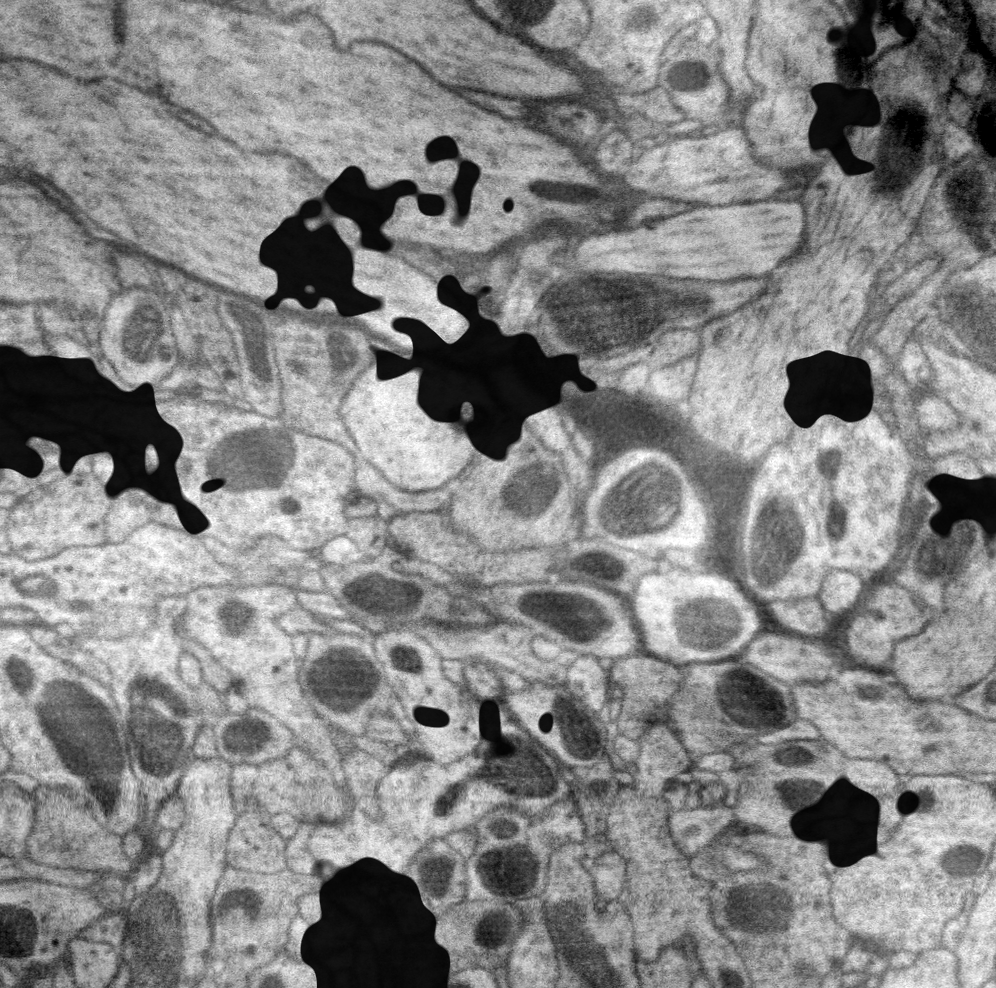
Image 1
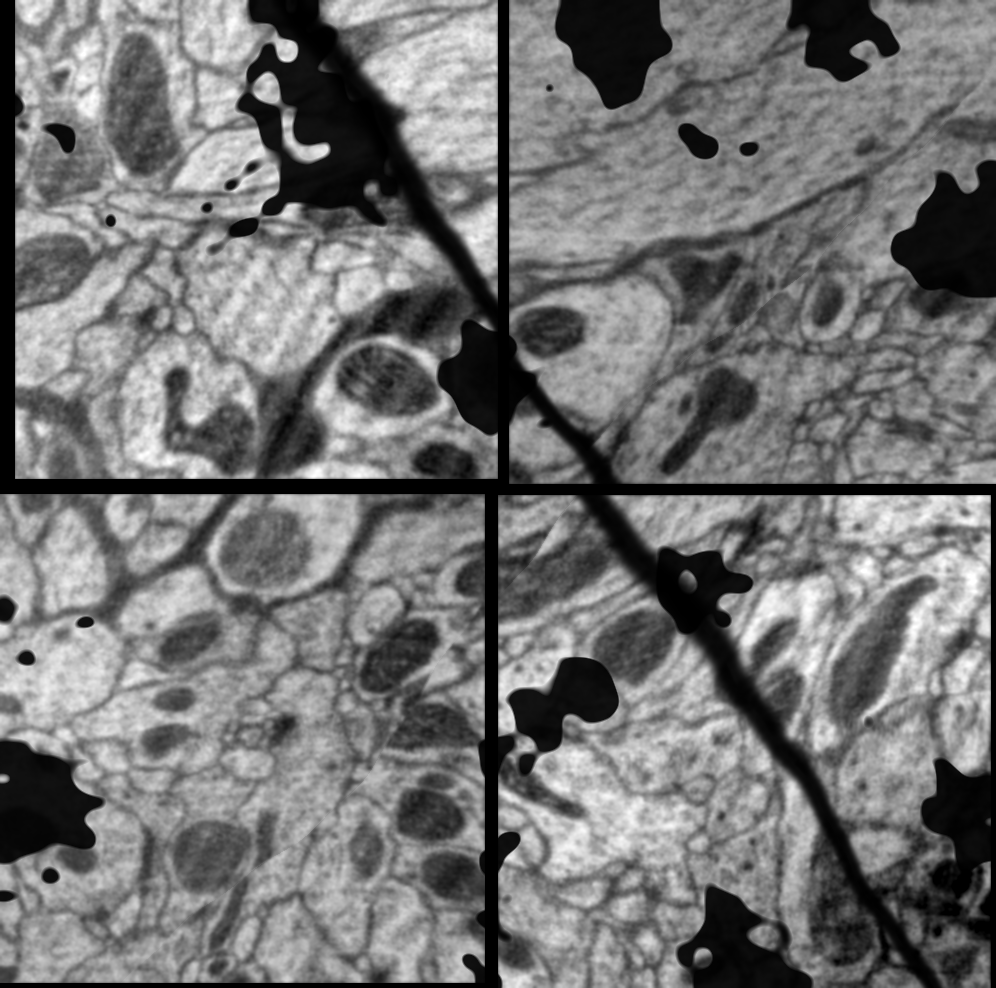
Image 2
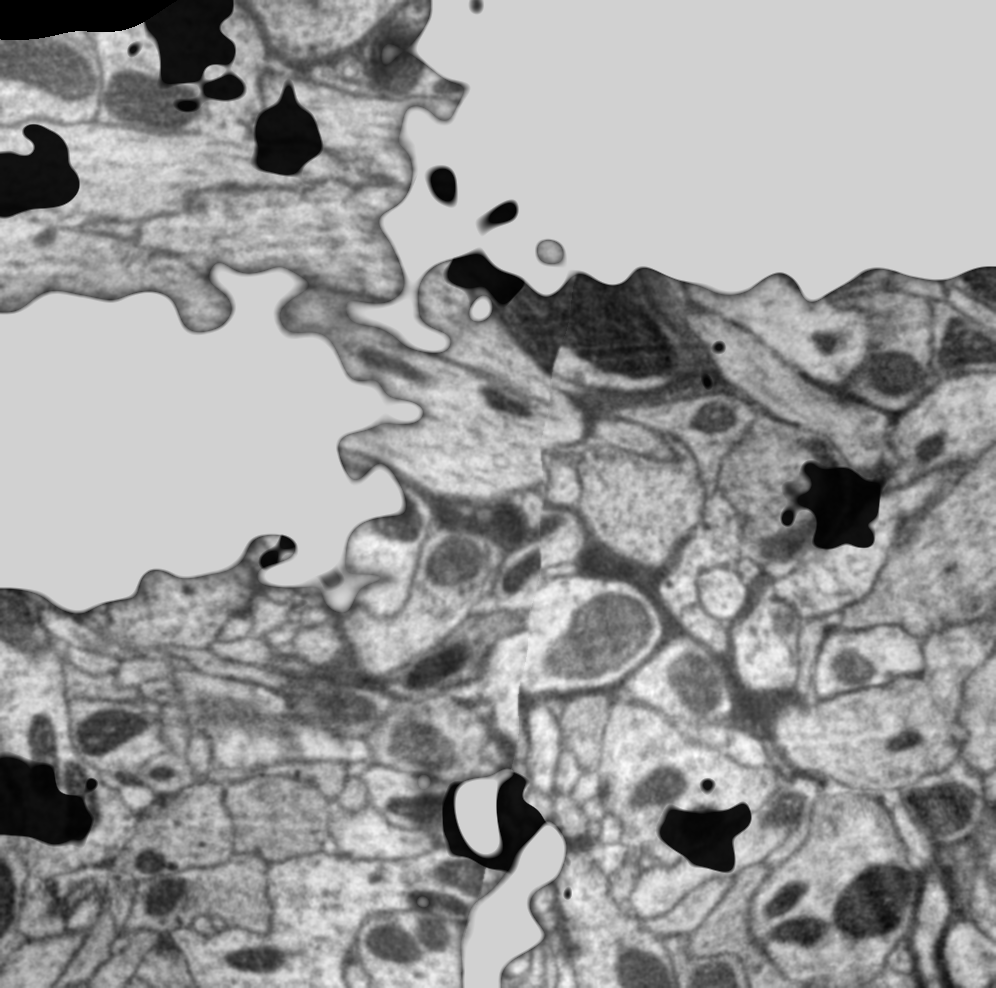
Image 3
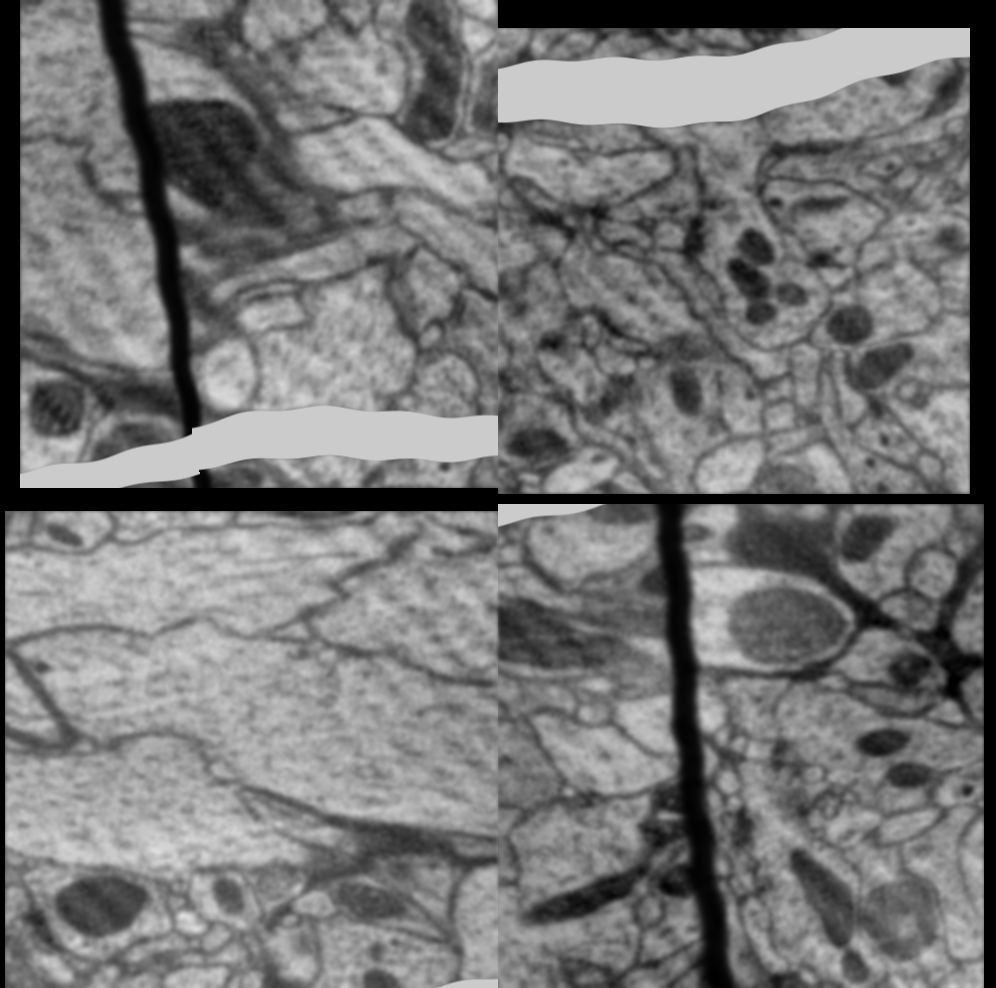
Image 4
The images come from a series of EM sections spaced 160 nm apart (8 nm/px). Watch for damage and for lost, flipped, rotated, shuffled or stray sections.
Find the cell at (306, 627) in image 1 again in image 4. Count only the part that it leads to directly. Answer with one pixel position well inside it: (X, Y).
(837, 222)

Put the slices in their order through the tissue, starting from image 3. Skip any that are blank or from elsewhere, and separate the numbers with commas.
3, 4, 2, 1

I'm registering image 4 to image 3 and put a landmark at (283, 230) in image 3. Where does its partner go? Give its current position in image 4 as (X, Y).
(27, 67)

